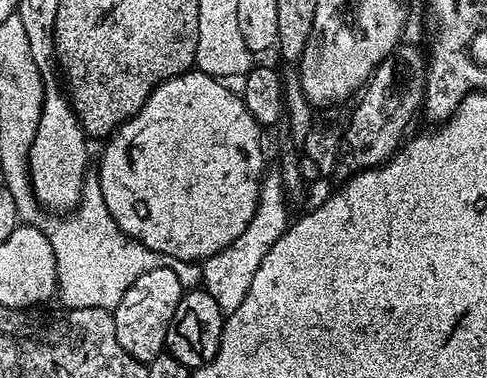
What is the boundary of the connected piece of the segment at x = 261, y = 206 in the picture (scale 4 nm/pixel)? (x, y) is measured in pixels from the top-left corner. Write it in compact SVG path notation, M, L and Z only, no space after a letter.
M272 164L265 169L260 183L259 204L256 206L255 214L246 230L238 236L237 240L224 247L214 256L203 261L202 282L207 293L217 300L220 310L226 314L231 313L234 308L242 304L249 291L250 284L254 280L254 272L261 266L266 252L280 239L286 231L290 217L288 218L288 199L284 193L283 182L279 165Z

